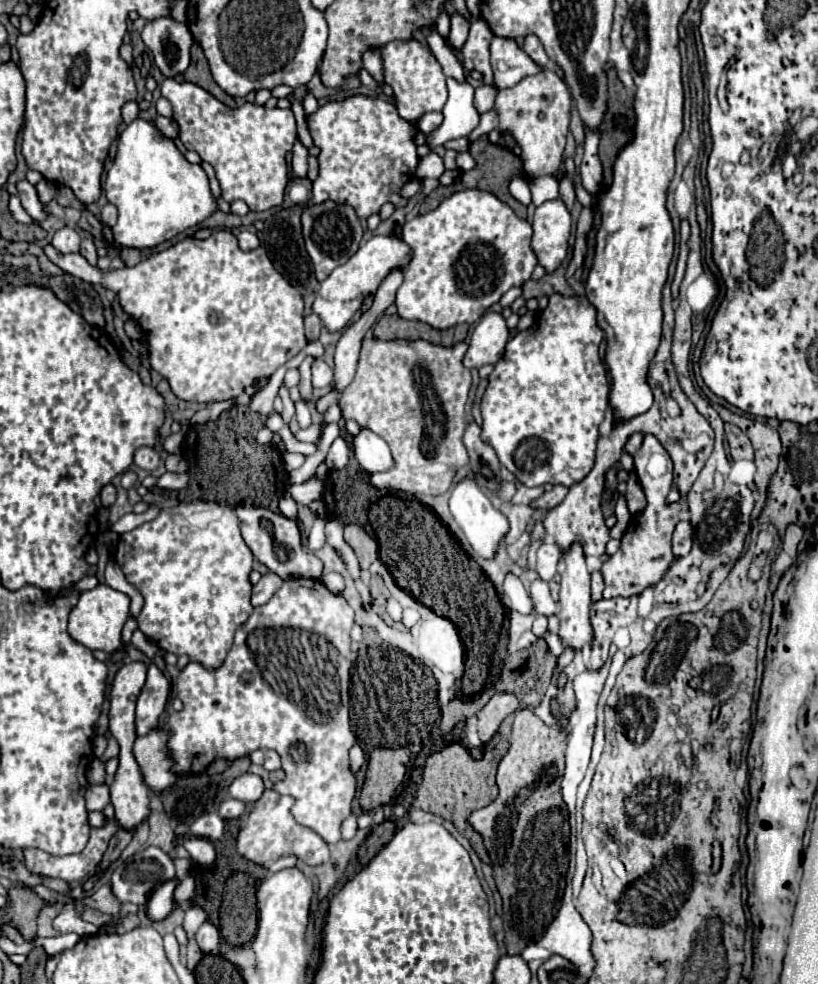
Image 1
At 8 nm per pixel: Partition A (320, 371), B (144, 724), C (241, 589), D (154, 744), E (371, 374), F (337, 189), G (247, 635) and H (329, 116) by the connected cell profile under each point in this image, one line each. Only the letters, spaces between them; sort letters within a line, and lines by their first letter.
A
B
C
D
E
F H
G

